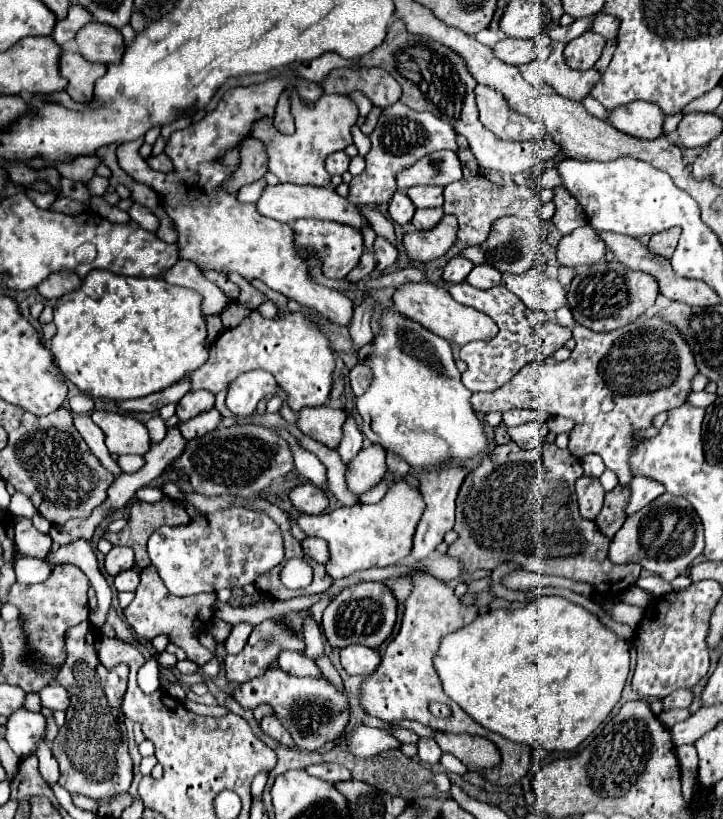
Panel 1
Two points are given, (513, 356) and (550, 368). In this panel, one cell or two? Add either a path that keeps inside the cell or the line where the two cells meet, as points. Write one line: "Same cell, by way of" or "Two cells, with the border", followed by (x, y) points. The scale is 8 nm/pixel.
Two cells, with the border (473, 394), (495, 391), (508, 383), (528, 363), (540, 362), (553, 357)

